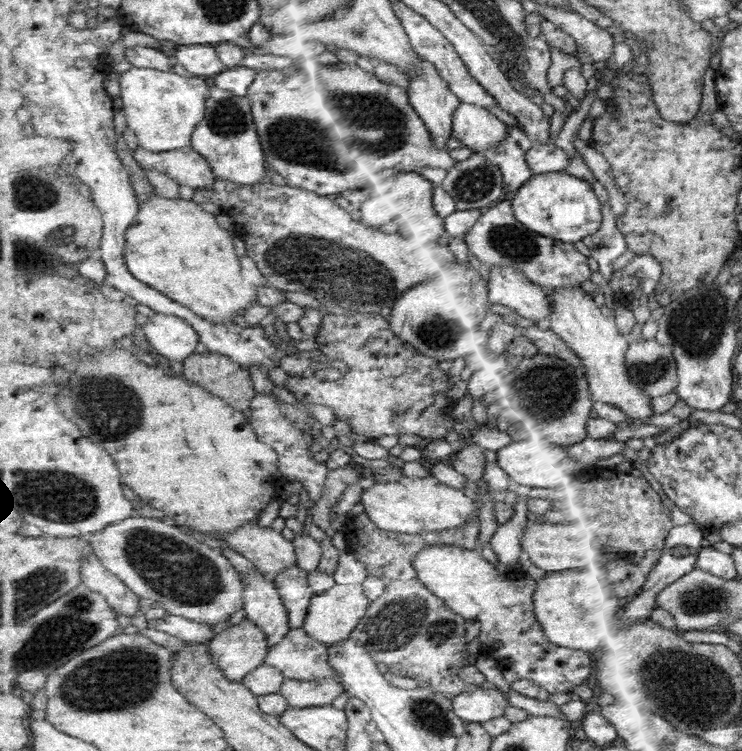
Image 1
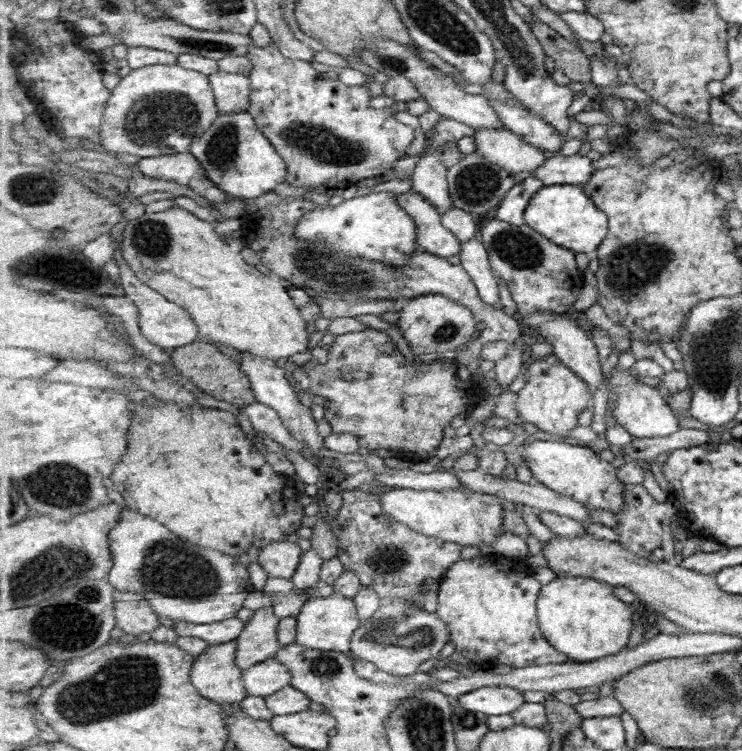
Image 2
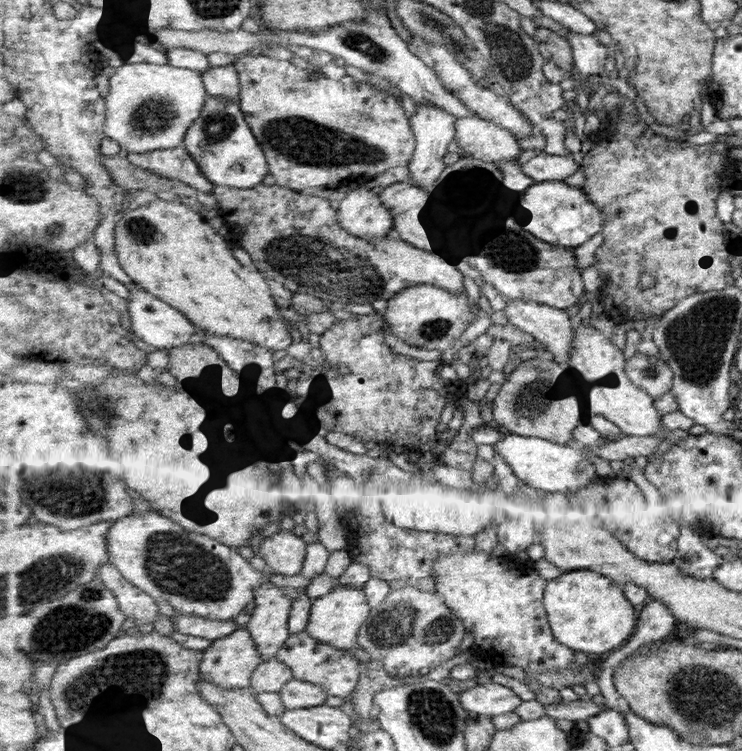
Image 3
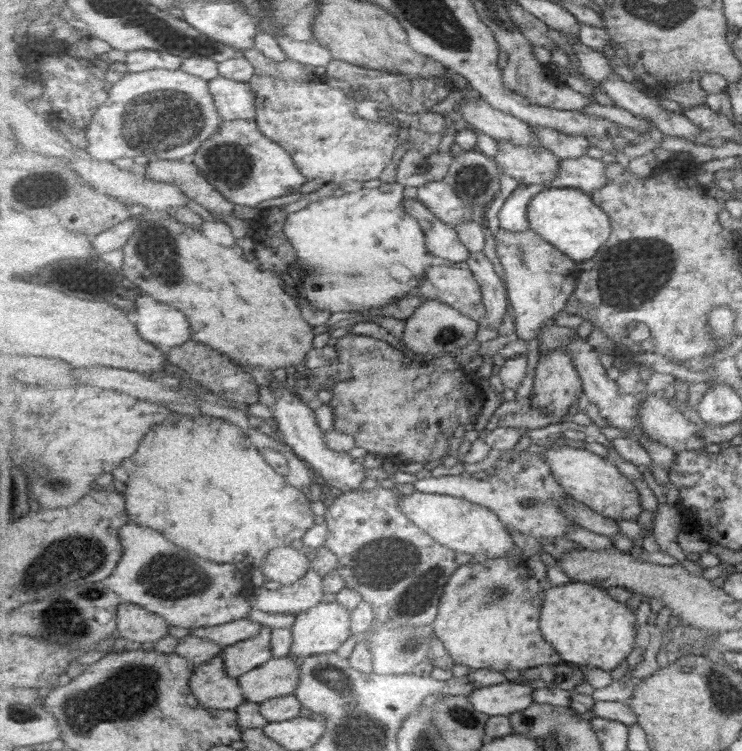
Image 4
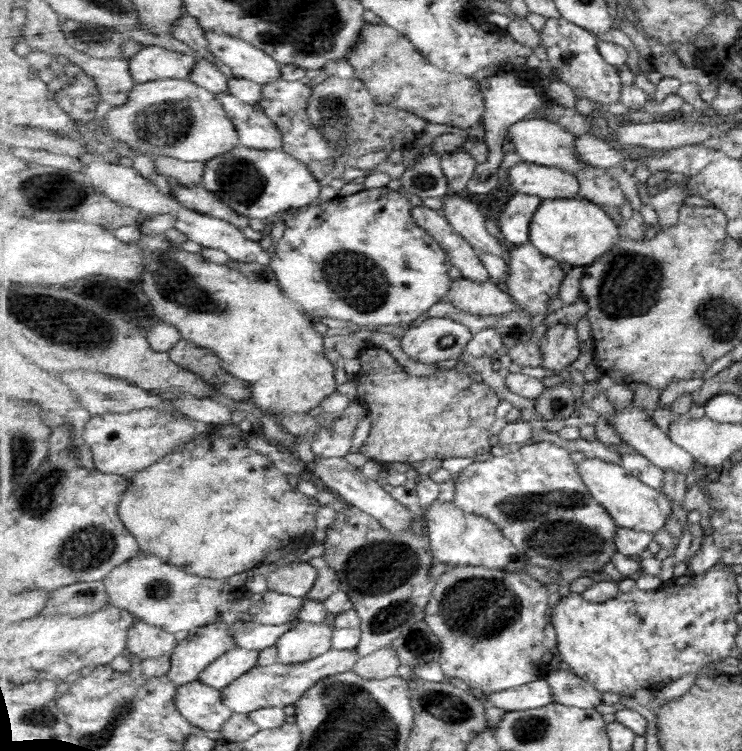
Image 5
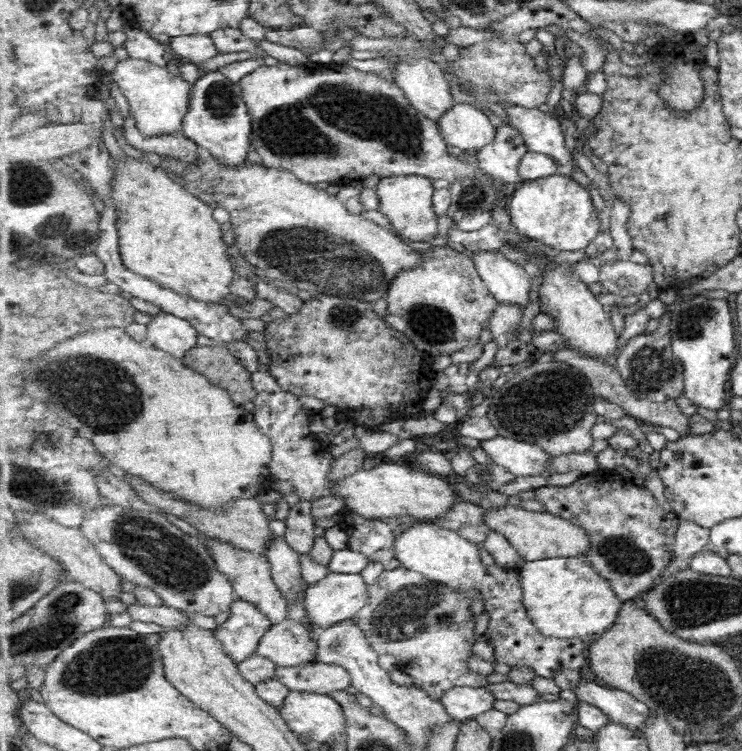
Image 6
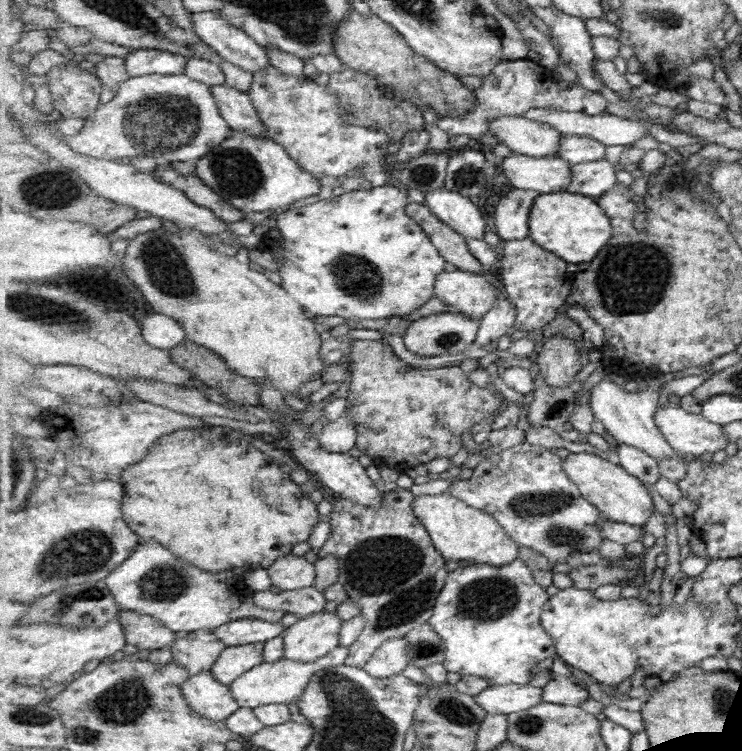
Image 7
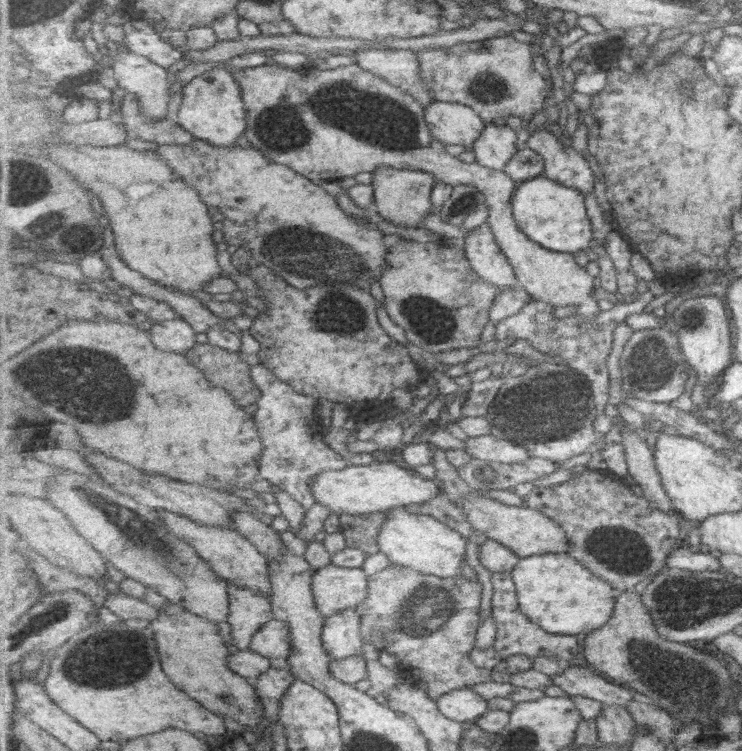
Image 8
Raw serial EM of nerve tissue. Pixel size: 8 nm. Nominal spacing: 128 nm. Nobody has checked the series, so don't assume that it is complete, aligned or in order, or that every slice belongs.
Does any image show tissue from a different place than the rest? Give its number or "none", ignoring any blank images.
none

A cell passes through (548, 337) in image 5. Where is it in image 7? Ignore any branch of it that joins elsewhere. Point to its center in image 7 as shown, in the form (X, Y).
(560, 360)

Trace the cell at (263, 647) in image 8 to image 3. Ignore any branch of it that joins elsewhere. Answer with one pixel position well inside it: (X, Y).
(338, 670)

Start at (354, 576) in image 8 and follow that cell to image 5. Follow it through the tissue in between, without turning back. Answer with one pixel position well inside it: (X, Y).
(306, 642)

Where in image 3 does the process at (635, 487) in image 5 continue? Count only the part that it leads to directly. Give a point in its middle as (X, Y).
(540, 464)

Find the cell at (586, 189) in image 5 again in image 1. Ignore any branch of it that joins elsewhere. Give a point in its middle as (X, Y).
(542, 158)

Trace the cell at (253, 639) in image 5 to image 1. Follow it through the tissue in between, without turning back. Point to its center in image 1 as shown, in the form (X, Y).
(192, 632)

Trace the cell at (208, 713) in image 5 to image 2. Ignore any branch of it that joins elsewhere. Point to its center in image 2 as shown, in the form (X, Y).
(215, 673)

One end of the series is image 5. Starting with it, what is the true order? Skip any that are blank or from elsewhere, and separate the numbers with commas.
5, 7, 4, 2, 3, 1, 6, 8

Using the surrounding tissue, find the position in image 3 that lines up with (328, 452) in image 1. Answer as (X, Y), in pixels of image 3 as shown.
(317, 446)

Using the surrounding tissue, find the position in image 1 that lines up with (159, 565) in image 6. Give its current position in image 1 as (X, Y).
(162, 571)

